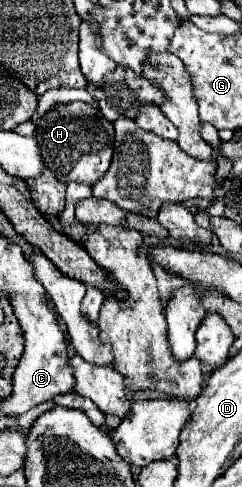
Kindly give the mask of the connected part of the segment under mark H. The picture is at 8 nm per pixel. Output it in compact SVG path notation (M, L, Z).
M82 101L52 107L36 123L36 143L44 157L44 165L56 173L62 183L78 181L94 185L110 167L114 125L102 117L98 107Z

